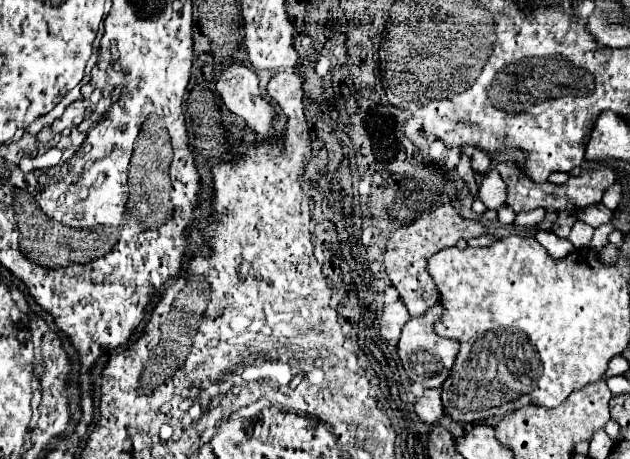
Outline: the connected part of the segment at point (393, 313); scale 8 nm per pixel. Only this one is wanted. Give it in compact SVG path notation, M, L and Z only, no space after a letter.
M402 301L386 305L380 321L380 335L385 341L390 341L390 345L397 345L400 331L408 319L410 315L406 313L406 305L402 305Z

